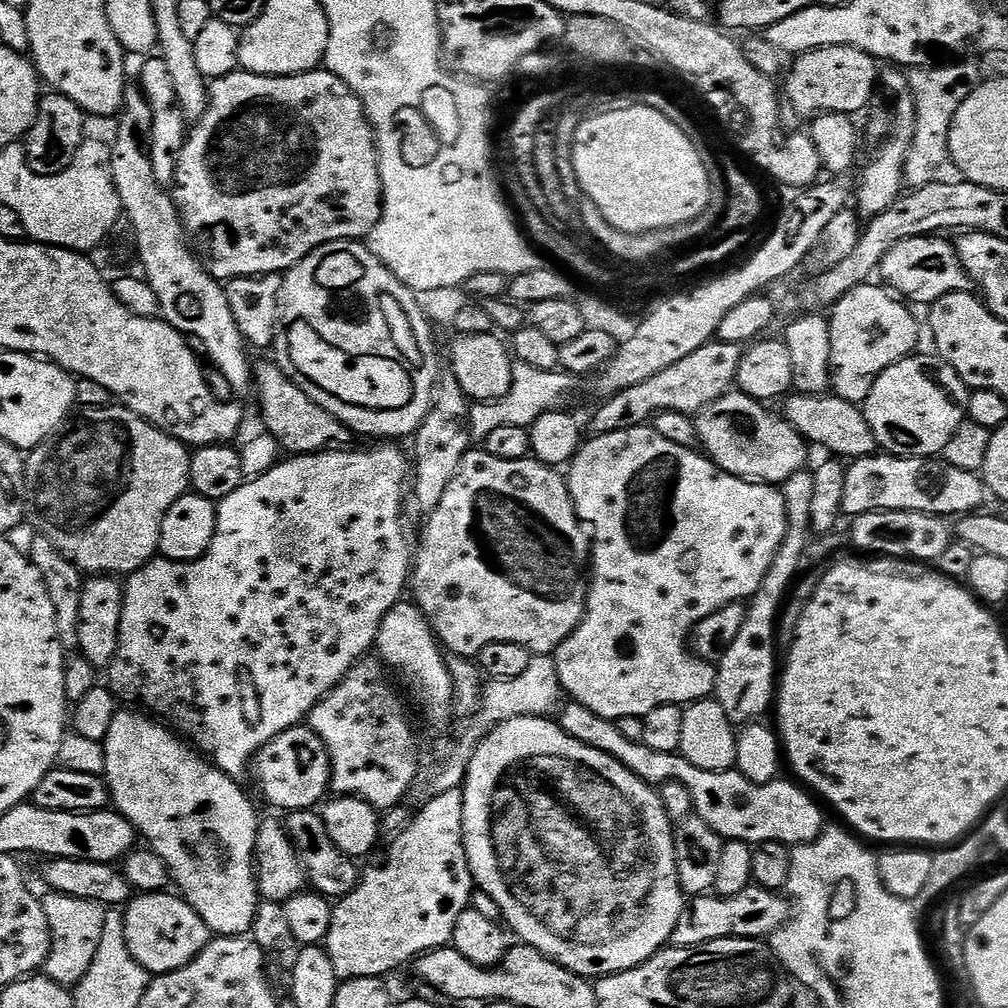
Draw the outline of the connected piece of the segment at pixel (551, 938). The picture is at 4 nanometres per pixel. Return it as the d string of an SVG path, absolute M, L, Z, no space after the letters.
M519 716L496 725L472 750L470 766L464 779L464 845L466 858L472 871L472 879L479 891L490 894L504 915L503 923L513 933L521 936L523 943L537 948L553 964L561 964L569 972L576 972L585 978L599 978L618 974L646 962L671 941L674 926L686 903L686 893L680 887L676 851L674 850L674 822L666 814L659 791L635 776L622 762L594 750L578 738L570 738L560 729L555 719L542 716Z

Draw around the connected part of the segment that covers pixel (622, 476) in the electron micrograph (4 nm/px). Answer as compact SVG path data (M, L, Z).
M651 426L627 428L601 436L593 435L591 439L585 439L581 443L576 457L566 468L568 493L572 496L576 515L587 525L594 539L590 544L588 611L584 613L584 621L572 631L570 638L558 645L554 653L560 687L567 695L568 692L572 695L569 697L575 703L586 706L586 710L594 710L594 714L615 721L627 716L642 718L650 714L650 710L658 710L658 706L687 706L696 700L707 700L716 691L717 665L707 664L690 651L692 630L698 622L710 618L710 614L726 606L751 601L762 586L788 533L788 511L783 491L771 484L744 480L740 476L730 474L709 460L703 451L677 446L675 442L662 438L662 434L658 434Z

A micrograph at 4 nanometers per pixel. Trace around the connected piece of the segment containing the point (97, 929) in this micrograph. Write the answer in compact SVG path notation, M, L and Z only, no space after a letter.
M49 891L47 895L43 897L43 901L52 941L50 954L42 972L55 984L72 990L82 982L82 978L86 978L86 970L90 970L94 963L94 954L98 954L98 942L102 942L106 908L103 904L97 904L95 900L74 898L61 892Z

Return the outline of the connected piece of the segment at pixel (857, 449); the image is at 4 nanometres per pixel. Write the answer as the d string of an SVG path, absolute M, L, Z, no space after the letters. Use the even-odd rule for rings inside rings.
M792 394L787 397L786 403L788 405L782 409L784 419L800 432L809 445L817 444L836 458L848 456L849 461L859 460L860 457L873 455L877 451L874 430L870 430L870 422L866 422L861 405L851 404L849 400L835 394Z

